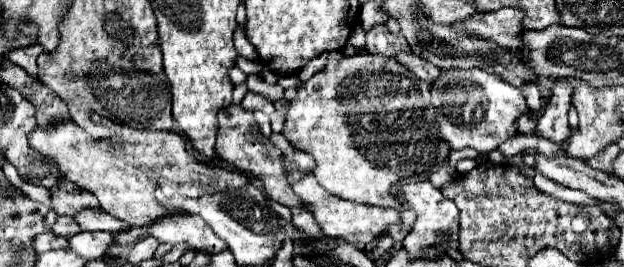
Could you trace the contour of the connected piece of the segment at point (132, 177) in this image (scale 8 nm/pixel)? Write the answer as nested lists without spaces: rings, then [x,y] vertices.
[[[65,120],[55,124],[49,130],[41,130],[37,128],[31,136],[31,144],[33,148],[37,148],[37,152],[41,152],[45,158],[53,160],[65,174],[69,174],[69,180],[75,182],[79,188],[91,192],[97,196],[101,208],[111,214],[113,218],[125,220],[131,226],[149,226],[165,216],[171,214],[179,214],[183,210],[171,210],[171,208],[163,208],[155,198],[153,192],[155,188],[160,186],[166,197],[171,198],[177,194],[183,194],[187,198],[199,198],[203,194],[221,194],[227,192],[229,188],[241,188],[247,184],[247,176],[239,174],[239,172],[229,172],[225,168],[219,166],[207,166],[195,160],[195,156],[191,154],[185,138],[181,134],[175,132],[165,132],[165,130],[153,129],[133,129],[130,127],[121,130],[121,136],[109,138],[109,140],[85,140],[85,130],[81,130],[73,120]]]

